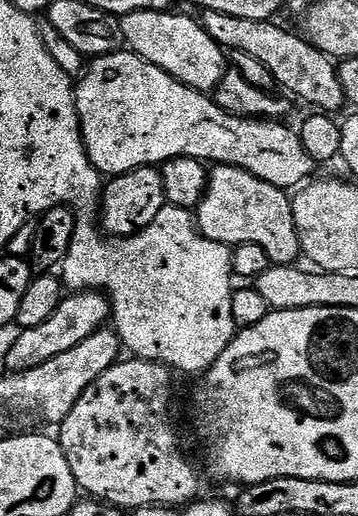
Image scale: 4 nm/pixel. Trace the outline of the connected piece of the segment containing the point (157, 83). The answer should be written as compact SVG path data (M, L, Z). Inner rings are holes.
M118 51L108 53L106 57L92 58L87 72L76 82L75 96L77 114L81 120L81 140L85 142L91 163L102 175L160 167L176 157L190 157L213 167L234 165L286 191L304 186L314 176L315 162L307 151L303 151L301 134L296 128L288 129L277 119L231 115L223 111L223 107L219 107L208 92L187 87L182 81L167 75L167 71L142 59L138 53Z

